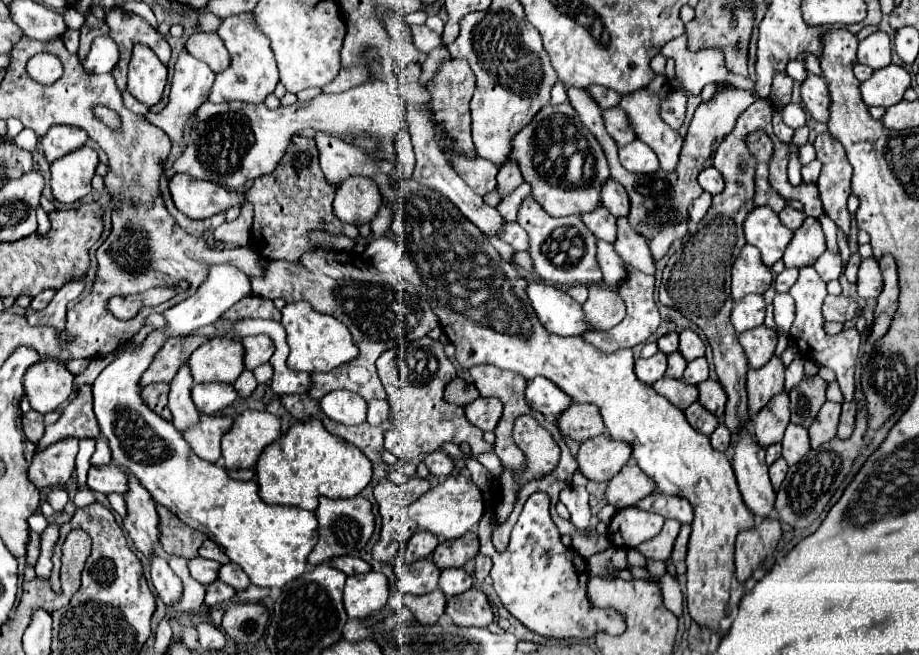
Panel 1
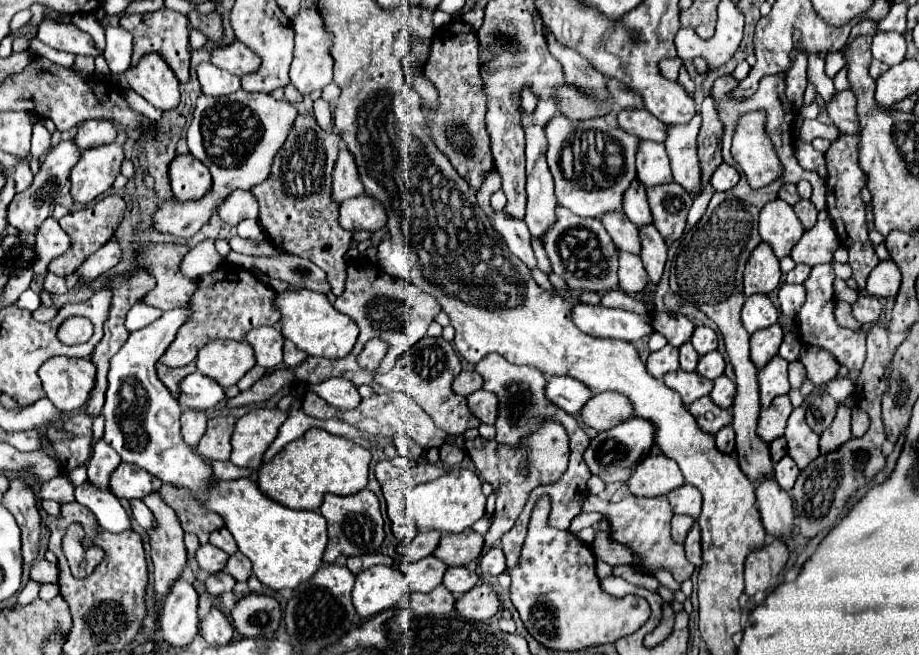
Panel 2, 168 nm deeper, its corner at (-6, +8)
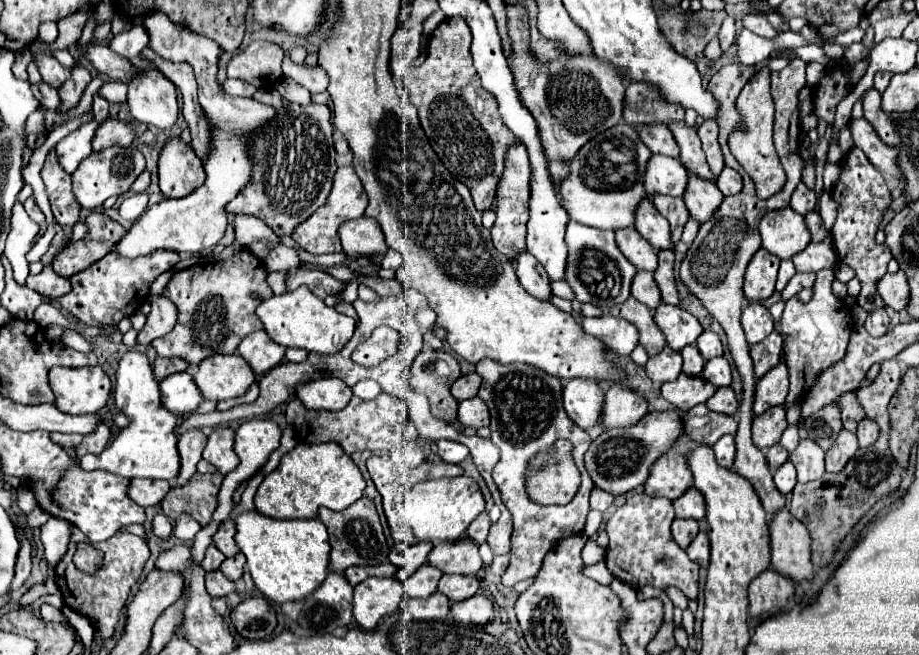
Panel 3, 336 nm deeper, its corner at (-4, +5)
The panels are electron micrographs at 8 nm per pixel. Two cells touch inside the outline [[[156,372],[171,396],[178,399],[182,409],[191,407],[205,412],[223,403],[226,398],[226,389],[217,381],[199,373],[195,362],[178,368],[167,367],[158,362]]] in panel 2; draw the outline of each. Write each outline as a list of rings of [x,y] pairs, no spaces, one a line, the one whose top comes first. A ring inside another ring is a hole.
[[[161,362],[156,363],[156,372],[158,379],[169,389],[171,396],[174,399],[178,399],[180,395],[179,382],[185,379],[190,373],[197,372],[195,362],[191,362],[183,367],[171,368],[166,365],[162,365]]]
[[[199,370],[181,380],[179,390],[178,403],[182,409],[191,407],[205,412],[223,403],[226,398],[226,389],[217,381],[199,373]]]

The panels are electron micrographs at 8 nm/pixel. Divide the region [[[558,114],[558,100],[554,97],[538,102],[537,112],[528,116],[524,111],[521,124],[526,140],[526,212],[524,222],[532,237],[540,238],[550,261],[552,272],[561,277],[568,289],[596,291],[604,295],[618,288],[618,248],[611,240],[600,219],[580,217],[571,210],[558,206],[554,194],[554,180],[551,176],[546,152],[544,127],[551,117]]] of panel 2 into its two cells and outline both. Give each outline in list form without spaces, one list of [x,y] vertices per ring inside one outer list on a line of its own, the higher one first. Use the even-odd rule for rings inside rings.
[[[554,97],[547,100],[540,100],[538,102],[537,112],[532,116],[528,116],[524,111],[521,116],[521,124],[525,132],[526,140],[526,212],[524,222],[529,228],[532,237],[542,239],[543,234],[547,232],[547,228],[552,226],[555,217],[555,210],[558,207],[557,199],[554,194],[554,180],[551,176],[547,160],[546,152],[548,142],[546,142],[544,127],[551,117],[558,114],[558,100]]]
[[[561,206],[556,208],[555,217],[541,239],[552,272],[561,277],[571,290],[596,291],[604,295],[618,288],[618,248],[601,220],[574,215],[571,210]]]

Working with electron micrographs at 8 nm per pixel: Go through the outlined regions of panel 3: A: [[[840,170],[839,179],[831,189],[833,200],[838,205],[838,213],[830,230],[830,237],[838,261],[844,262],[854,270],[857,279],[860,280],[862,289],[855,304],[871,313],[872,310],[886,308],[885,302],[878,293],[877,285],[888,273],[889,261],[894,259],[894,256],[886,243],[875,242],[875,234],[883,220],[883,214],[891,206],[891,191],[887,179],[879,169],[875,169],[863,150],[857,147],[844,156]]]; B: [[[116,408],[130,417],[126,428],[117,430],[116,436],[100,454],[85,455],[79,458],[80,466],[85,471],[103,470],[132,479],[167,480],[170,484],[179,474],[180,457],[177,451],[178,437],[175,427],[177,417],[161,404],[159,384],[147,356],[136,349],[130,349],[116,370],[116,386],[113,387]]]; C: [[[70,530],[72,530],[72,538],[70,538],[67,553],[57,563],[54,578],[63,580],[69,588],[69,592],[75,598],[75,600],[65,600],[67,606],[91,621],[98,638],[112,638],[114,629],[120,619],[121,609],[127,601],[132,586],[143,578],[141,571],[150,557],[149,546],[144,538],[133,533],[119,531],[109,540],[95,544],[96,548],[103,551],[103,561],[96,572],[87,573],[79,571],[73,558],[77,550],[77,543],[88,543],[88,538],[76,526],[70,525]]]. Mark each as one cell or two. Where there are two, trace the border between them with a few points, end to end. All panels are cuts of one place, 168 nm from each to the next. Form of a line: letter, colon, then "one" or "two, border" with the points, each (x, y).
A: one
B: one
C: one

